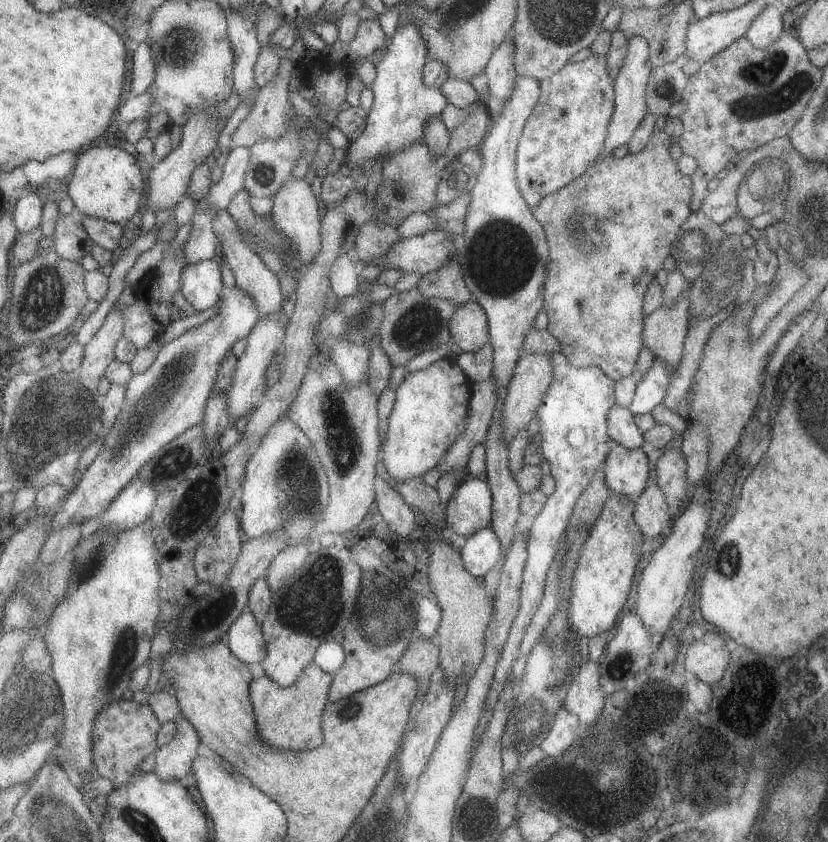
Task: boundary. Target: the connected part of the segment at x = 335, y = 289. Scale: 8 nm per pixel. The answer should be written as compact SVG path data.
M337 256L329 266L329 288L333 296L351 298L357 294L357 276L359 264L351 262L347 256Z

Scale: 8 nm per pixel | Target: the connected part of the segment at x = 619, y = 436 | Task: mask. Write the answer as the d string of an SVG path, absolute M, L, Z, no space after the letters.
M611 406L607 412L607 436L613 444L623 446L625 450L641 450L645 444L629 410L619 406Z

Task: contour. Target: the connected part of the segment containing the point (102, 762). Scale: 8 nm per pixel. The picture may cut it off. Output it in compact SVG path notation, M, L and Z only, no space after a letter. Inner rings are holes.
M133 700L111 702L111 706L99 712L91 730L95 774L107 778L113 784L113 788L121 786L129 778L129 774L141 766L141 760L147 754L157 752L155 732L159 730L159 726L161 724L155 720L147 704L135 704Z

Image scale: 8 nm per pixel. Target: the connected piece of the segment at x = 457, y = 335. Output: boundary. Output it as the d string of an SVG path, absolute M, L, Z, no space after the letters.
M475 300L459 306L449 320L449 336L453 346L465 354L477 352L489 340L487 318Z

